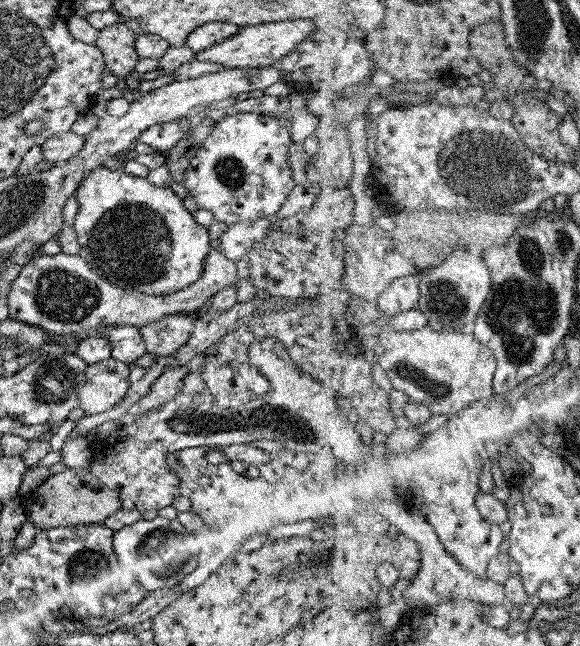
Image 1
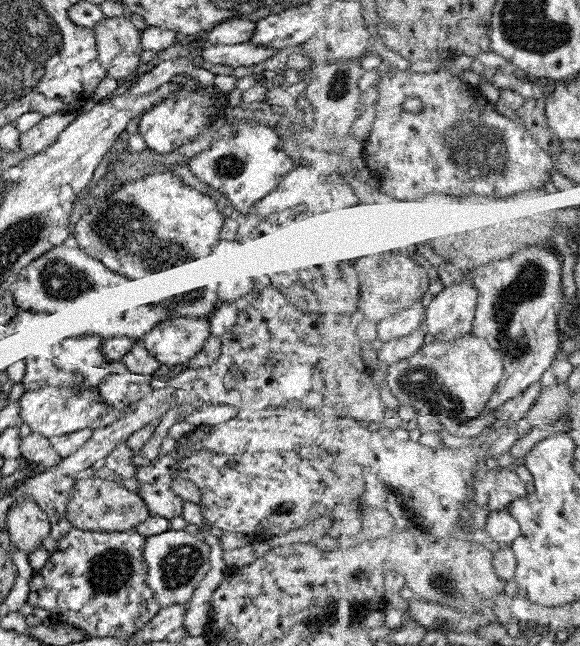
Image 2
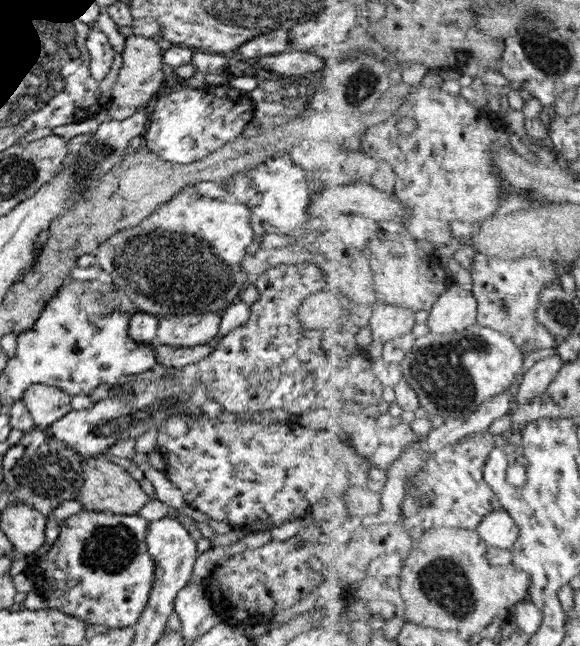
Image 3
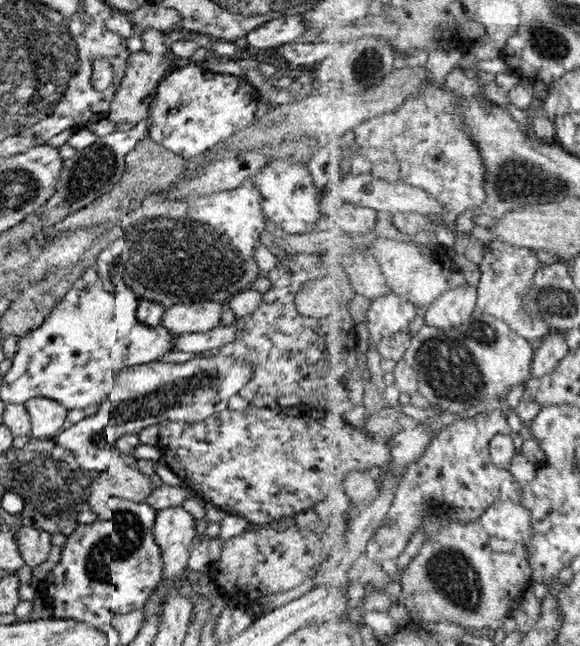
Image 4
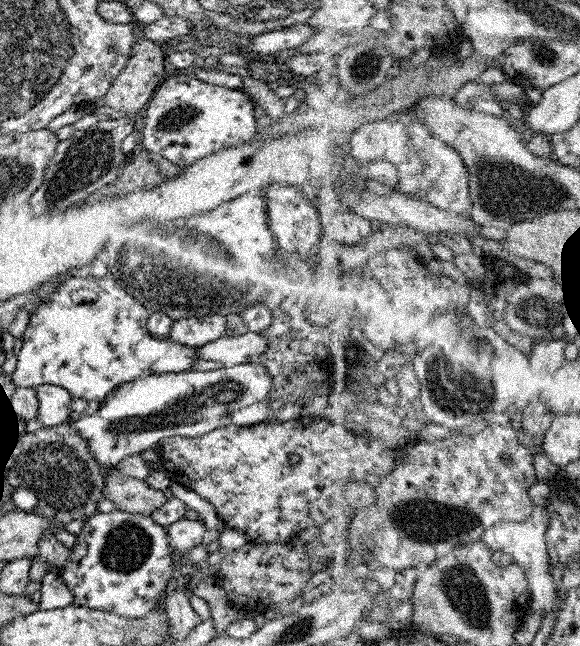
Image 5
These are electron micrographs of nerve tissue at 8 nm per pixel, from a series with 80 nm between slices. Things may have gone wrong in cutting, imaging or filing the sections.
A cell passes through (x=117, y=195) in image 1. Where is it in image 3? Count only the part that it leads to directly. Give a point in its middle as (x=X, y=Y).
(x=185, y=258)

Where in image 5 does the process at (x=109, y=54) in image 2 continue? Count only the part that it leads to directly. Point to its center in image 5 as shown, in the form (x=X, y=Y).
(x=134, y=88)

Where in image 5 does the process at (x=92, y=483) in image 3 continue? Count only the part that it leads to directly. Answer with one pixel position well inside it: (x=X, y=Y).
(x=133, y=496)

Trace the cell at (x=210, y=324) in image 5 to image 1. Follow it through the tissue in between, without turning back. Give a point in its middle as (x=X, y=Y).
(x=165, y=336)

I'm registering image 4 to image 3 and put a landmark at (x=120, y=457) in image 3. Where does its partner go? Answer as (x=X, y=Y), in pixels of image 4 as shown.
(x=121, y=445)

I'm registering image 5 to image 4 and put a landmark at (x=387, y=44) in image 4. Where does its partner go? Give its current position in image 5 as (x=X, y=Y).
(x=381, y=54)

